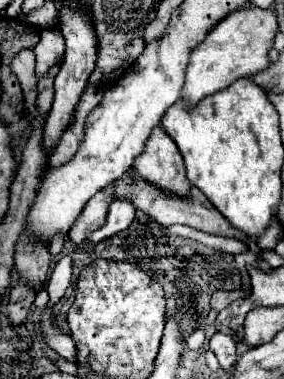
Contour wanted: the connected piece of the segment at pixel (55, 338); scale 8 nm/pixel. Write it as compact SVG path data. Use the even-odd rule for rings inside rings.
M43 312L43 318L41 318L41 324L43 324L43 330L45 330L45 340L47 344L65 360L69 362L75 362L77 360L77 348L75 348L75 342L71 340L71 336L67 336L65 332L61 332L55 324L53 324L53 314L51 312Z

